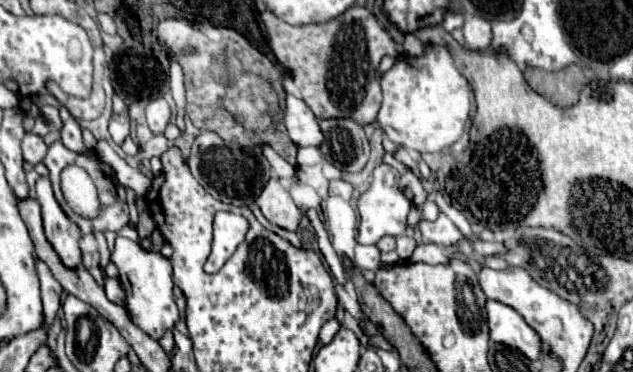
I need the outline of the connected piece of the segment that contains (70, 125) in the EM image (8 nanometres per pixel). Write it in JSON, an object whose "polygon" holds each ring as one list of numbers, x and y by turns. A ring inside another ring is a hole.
{"polygon":[[61,106,59,108,61,110,61,118,63,118,63,130,61,130,61,142,71,150,71,152,75,152,75,154,87,154,87,152,91,152,91,148,87,148,85,144,83,144,83,138,81,138,81,128,79,128,79,124,73,120,73,116]]}

